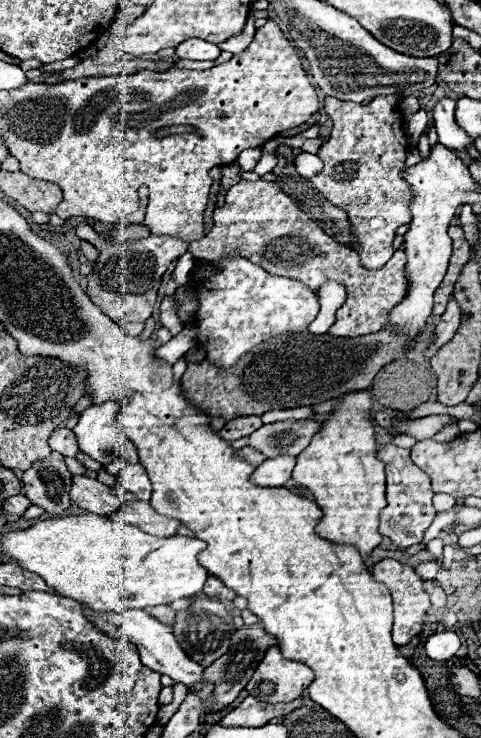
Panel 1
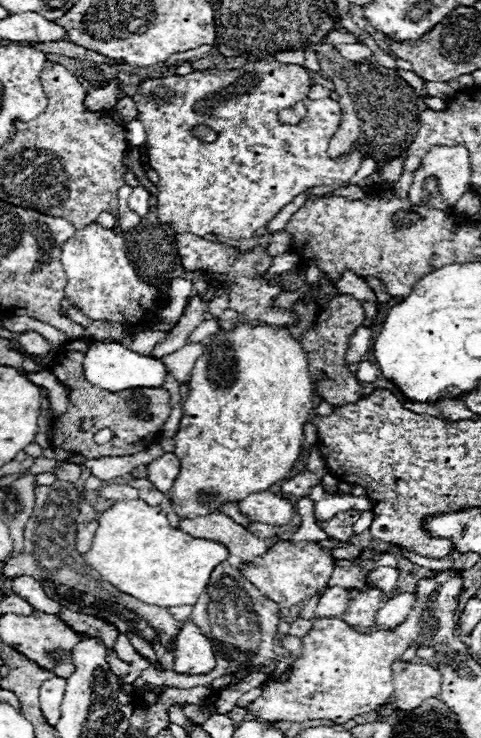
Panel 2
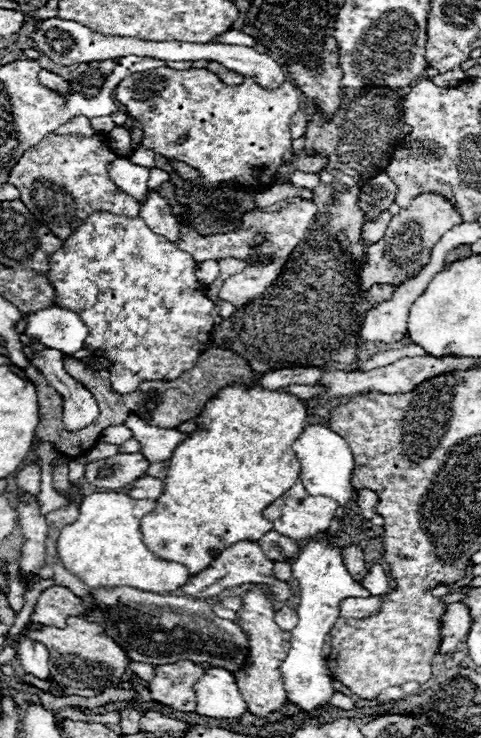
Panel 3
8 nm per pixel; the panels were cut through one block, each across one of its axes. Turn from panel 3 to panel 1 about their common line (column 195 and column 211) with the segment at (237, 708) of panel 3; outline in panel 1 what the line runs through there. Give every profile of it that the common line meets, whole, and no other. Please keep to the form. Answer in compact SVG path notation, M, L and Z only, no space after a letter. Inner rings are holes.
M84 606L84 616L96 626L96 630L100 630L112 638L128 638L132 644L136 644L142 664L148 666L150 670L160 672L160 674L168 674L174 682L182 682L188 688L194 688L202 698L208 698L208 694L212 694L212 684L206 684L200 678L204 668L198 662L192 662L182 652L182 648L178 646L178 642L172 634L172 626L152 618L146 610L128 610L124 614L104 614L104 612L96 612L96 610Z

